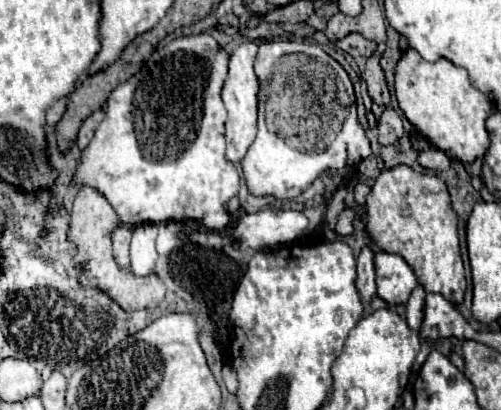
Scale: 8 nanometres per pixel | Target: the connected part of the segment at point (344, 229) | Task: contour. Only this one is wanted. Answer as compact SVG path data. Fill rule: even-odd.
M344 210L344 212L340 214L338 226L336 226L336 234L338 234L338 236L348 236L348 234L352 234L352 218L354 218L354 210Z

